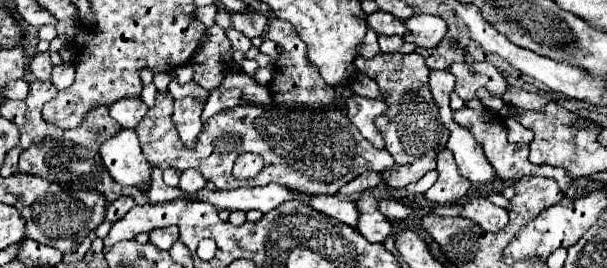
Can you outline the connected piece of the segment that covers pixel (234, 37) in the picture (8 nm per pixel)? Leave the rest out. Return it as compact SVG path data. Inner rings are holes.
M229 27L225 33L227 33L227 37L229 37L229 41L231 41L231 45L233 45L235 49L239 49L239 51L247 53L247 49L251 47L251 41L249 41L249 39L247 39L243 33L235 31L233 27Z

